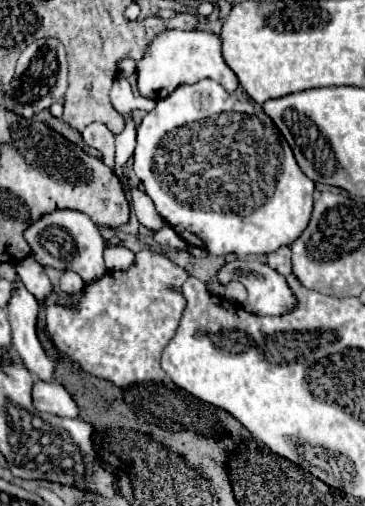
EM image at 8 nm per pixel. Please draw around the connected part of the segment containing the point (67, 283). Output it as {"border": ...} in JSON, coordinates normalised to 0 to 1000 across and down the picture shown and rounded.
{"border":[[[192,532],[175,536],[170,547],[164,547],[164,571],[175,579],[219,579],[225,575],[225,563],[230,563],[225,547],[214,547],[214,540],[203,540]]]}

